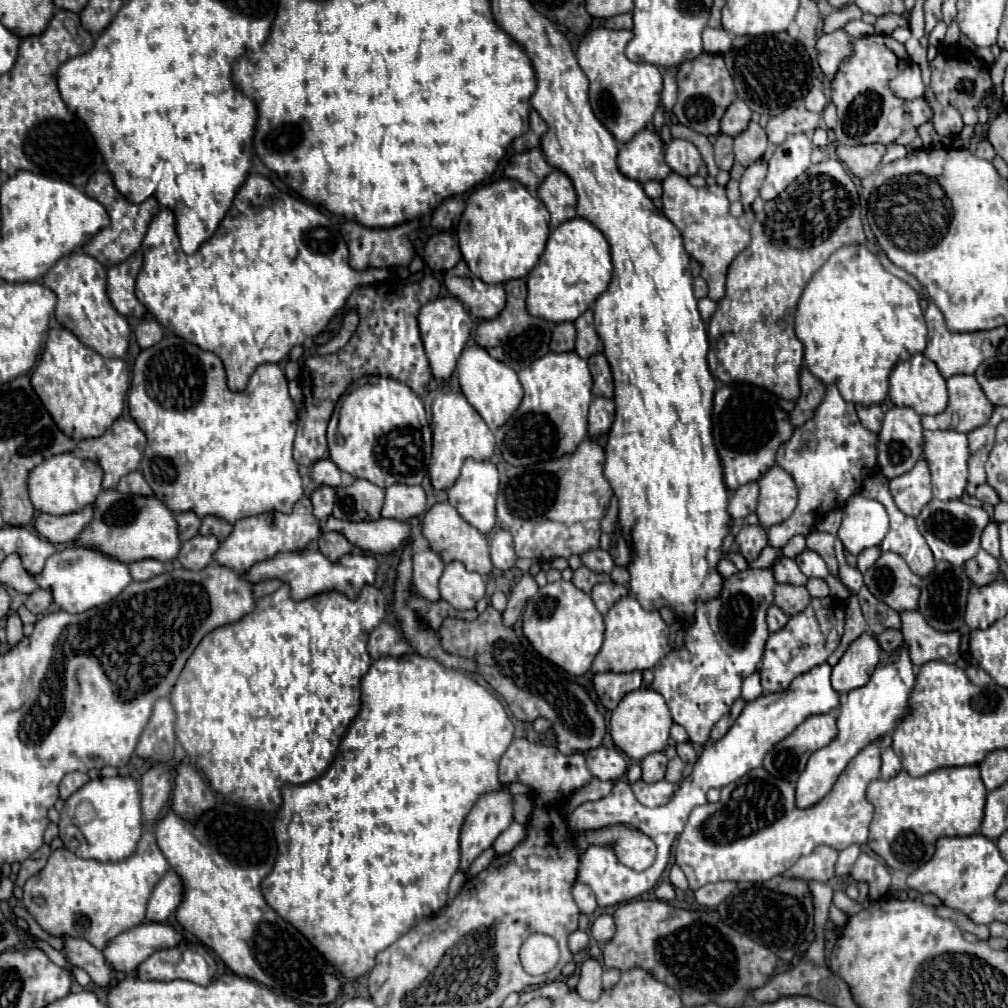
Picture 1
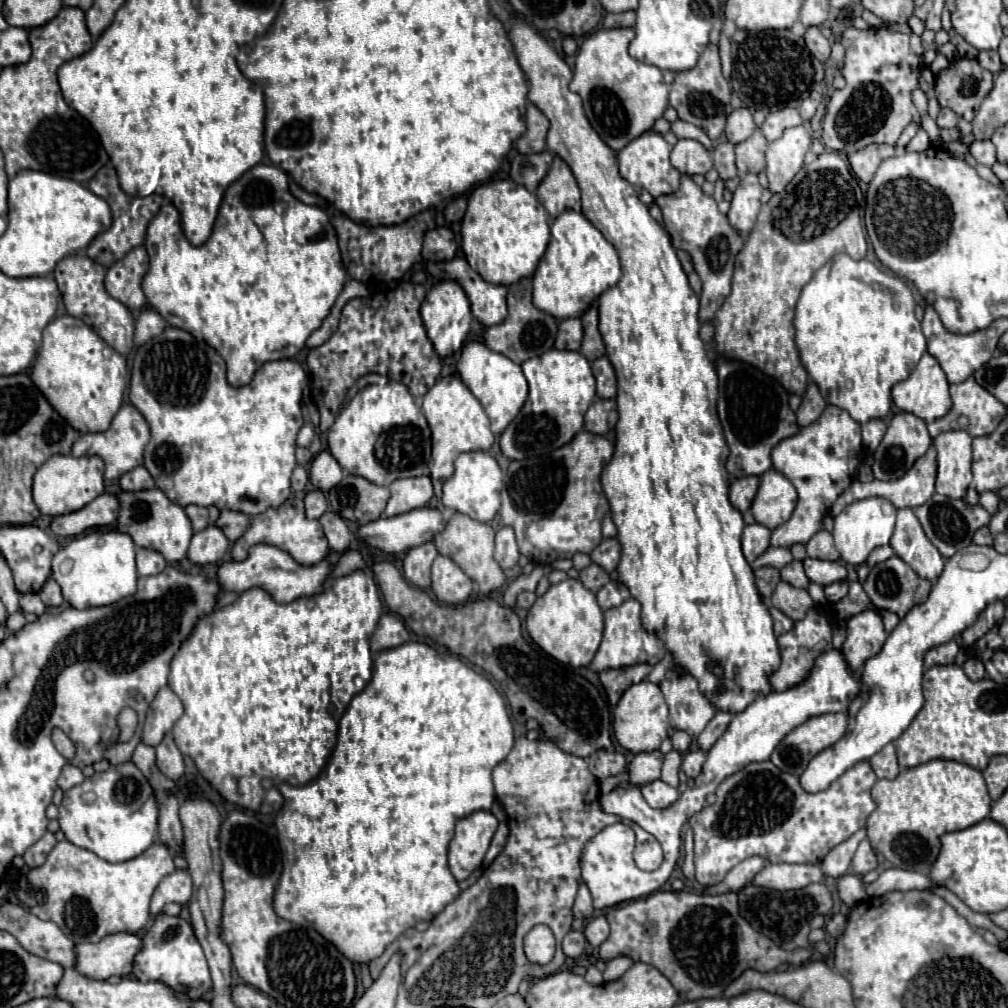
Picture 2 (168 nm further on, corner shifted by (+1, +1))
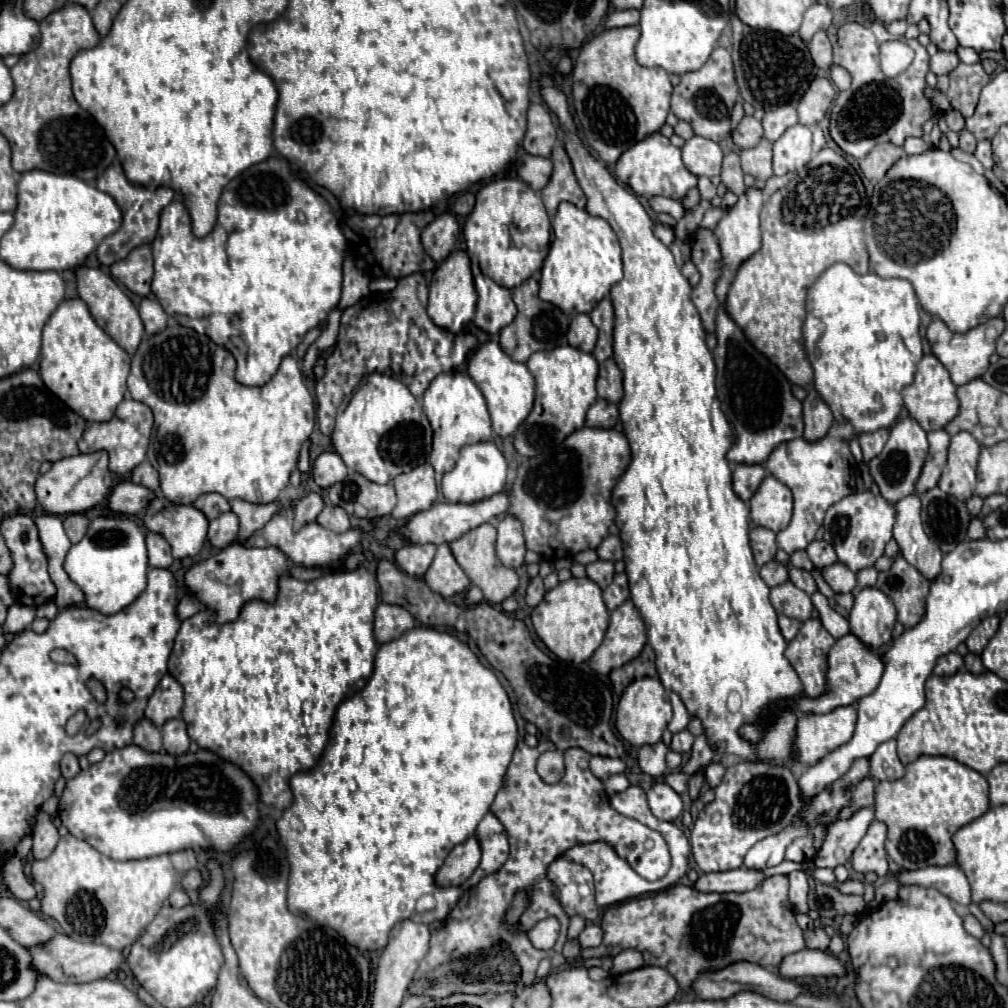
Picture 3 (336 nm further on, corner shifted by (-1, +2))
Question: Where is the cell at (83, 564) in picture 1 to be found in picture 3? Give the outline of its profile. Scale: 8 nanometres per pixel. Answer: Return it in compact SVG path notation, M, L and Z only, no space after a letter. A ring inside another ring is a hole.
M95 518L85 538L73 544L63 562L69 578L85 592L85 604L101 614L117 614L141 596L147 584L143 528L129 518Z

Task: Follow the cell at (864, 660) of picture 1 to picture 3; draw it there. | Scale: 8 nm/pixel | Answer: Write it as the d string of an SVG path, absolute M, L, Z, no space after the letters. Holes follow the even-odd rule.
M875 588L859 590L855 596L853 612L849 614L849 628L869 650L877 652L891 640L895 624L893 602Z

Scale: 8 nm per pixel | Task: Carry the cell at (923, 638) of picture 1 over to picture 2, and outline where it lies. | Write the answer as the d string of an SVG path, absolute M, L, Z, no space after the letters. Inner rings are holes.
M949 641L949 643L943 643L943 645L937 645L933 649L927 651L925 655L925 669L931 669L935 665L949 665L955 661L955 655L959 651L959 645L957 641Z

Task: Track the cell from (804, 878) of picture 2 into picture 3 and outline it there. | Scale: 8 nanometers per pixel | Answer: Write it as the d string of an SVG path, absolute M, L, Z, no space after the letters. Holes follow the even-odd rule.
M745 866L737 868L737 870L727 870L727 872L711 872L711 874L703 874L699 876L699 880L695 882L695 888L699 892L749 892L757 886L763 884L763 880L767 880L769 876L761 870L749 870Z

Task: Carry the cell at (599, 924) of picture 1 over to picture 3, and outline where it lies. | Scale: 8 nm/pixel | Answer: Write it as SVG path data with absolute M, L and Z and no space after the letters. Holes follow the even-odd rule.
M587 924L585 930L579 934L579 942L583 948L591 948L591 946L599 946L603 940L603 930L599 924Z

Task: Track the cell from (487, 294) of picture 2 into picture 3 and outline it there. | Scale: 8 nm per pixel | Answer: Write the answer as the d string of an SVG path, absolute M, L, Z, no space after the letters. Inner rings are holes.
M483 274L475 276L475 290L477 290L477 312L473 322L483 332L495 336L505 324L511 324L511 320L517 314L517 308L511 300L511 292Z

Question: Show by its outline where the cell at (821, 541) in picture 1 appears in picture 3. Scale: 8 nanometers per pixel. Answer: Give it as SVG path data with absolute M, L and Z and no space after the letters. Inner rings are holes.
M813 540L807 546L807 554L809 554L811 562L815 564L815 568L825 568L825 566L837 562L837 554L835 554L833 546L825 540Z

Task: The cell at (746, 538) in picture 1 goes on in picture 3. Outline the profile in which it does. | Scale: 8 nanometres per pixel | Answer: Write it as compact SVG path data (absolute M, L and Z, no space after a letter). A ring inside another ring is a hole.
M755 526L749 532L749 540L751 540L751 550L753 550L753 558L757 566L763 566L769 560L773 560L777 552L777 542L775 542L775 534L769 528Z

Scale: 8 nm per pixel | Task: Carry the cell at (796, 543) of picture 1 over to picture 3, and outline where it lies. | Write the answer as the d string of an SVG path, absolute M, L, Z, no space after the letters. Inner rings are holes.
M797 550L797 552L791 554L791 566L803 568L803 570L813 570L813 568L815 568L813 562L809 560L809 556L807 556L805 550Z

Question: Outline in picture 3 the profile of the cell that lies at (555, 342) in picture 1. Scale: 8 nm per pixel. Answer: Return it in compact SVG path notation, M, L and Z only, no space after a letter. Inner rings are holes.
M577 314L573 316L569 330L567 330L567 342L573 348L579 348L583 352L591 352L595 342L597 342L597 328L589 320L587 314Z

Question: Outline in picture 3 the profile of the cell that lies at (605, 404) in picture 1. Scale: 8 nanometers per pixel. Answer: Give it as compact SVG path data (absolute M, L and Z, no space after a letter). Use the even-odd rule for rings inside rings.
M597 398L597 402L587 410L587 426L591 428L613 428L617 424L617 406L613 402L607 402L603 398Z

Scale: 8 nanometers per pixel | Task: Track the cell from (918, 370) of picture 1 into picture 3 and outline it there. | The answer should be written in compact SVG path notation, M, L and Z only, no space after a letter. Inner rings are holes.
M925 354L921 362L917 364L913 384L909 384L901 394L903 394L903 402L909 414L921 424L921 428L931 432L931 430L941 430L949 420L953 420L953 416L957 416L959 400L955 396L955 390L957 386L951 382L945 366L933 354Z

